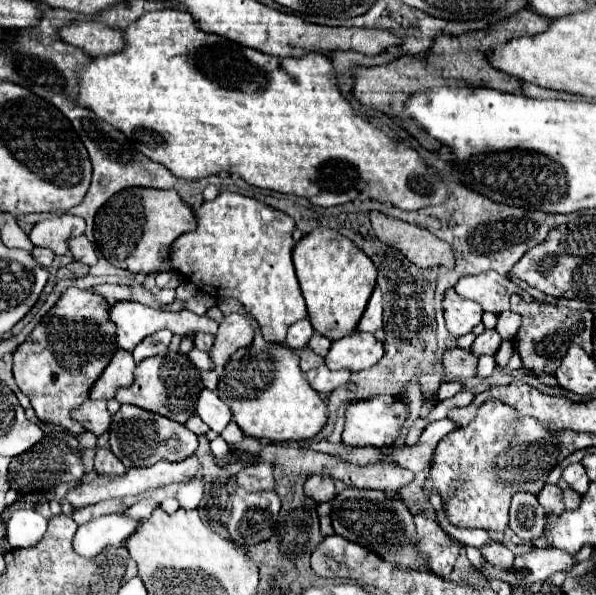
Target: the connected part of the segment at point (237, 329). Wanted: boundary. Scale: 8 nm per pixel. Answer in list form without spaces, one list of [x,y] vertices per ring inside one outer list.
[[[241,314],[225,316],[215,334],[215,344],[209,350],[213,368],[215,370],[223,368],[239,348],[249,346],[253,342],[253,334],[255,334],[255,328],[245,316]]]

